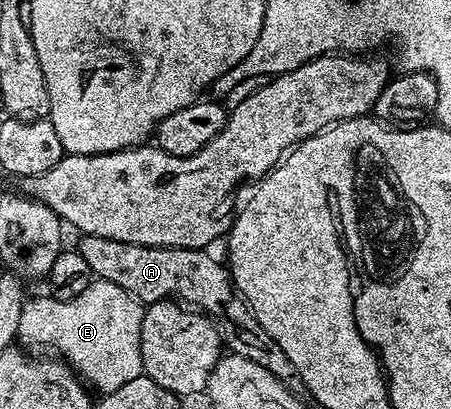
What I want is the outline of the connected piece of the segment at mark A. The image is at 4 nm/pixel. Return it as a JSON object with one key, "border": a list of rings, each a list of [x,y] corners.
{"border":[[[82,235],[80,239],[75,244],[75,251],[81,255],[83,262],[87,262],[87,266],[91,266],[94,277],[115,282],[115,286],[127,290],[127,294],[145,306],[172,298],[204,312],[216,324],[224,347],[232,355],[259,362],[263,370],[271,370],[271,374],[275,374],[275,378],[282,380],[291,391],[302,391],[301,377],[297,375],[291,358],[283,354],[283,346],[279,346],[279,342],[275,342],[275,338],[271,338],[271,334],[259,326],[249,303],[235,291],[228,267],[222,261],[220,264],[215,257],[208,256],[208,251],[199,248],[139,246],[98,236]]]}

